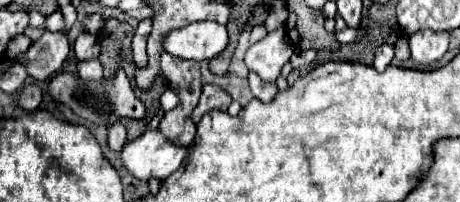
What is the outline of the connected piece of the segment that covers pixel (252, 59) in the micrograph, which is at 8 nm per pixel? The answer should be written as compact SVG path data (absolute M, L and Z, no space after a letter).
M284 29L268 33L258 43L250 45L246 51L246 65L254 71L262 81L276 81L282 65L288 63L290 55L294 53L292 41Z

